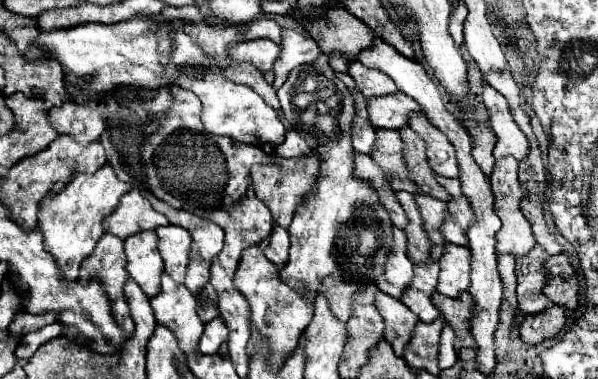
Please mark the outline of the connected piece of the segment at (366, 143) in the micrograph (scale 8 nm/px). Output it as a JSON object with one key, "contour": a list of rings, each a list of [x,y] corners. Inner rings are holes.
{"contour":[[[338,74],[338,78],[348,86],[348,90],[354,94],[354,100],[356,100],[356,118],[354,118],[354,126],[352,126],[352,146],[360,154],[370,154],[374,140],[376,140],[376,128],[370,126],[370,120],[368,120],[368,110],[366,110],[368,100],[356,88],[356,82],[352,80],[352,76]]]}

